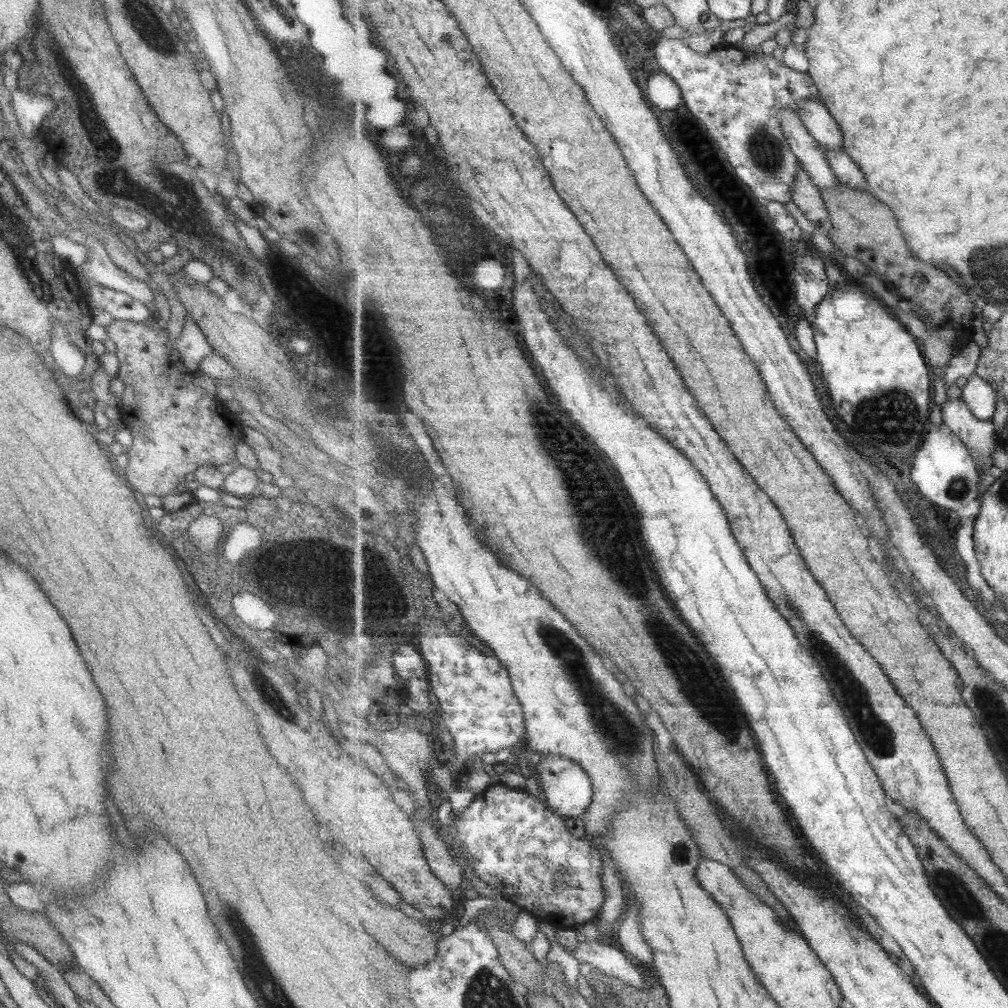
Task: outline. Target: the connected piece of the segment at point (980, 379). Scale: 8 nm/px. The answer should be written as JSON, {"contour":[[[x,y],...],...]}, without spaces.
{"contour":[[[975,374],[967,379],[967,384],[962,388],[963,401],[967,403],[971,413],[985,422],[991,421],[997,410],[997,393],[991,388],[991,383],[983,376]]]}

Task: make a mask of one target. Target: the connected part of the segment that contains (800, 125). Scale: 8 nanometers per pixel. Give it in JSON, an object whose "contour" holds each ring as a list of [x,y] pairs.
{"contour":[[[779,109],[780,123],[783,124],[785,136],[792,151],[810,174],[813,184],[819,189],[833,189],[839,186],[830,161],[826,157],[826,148],[808,131],[795,109]]]}

